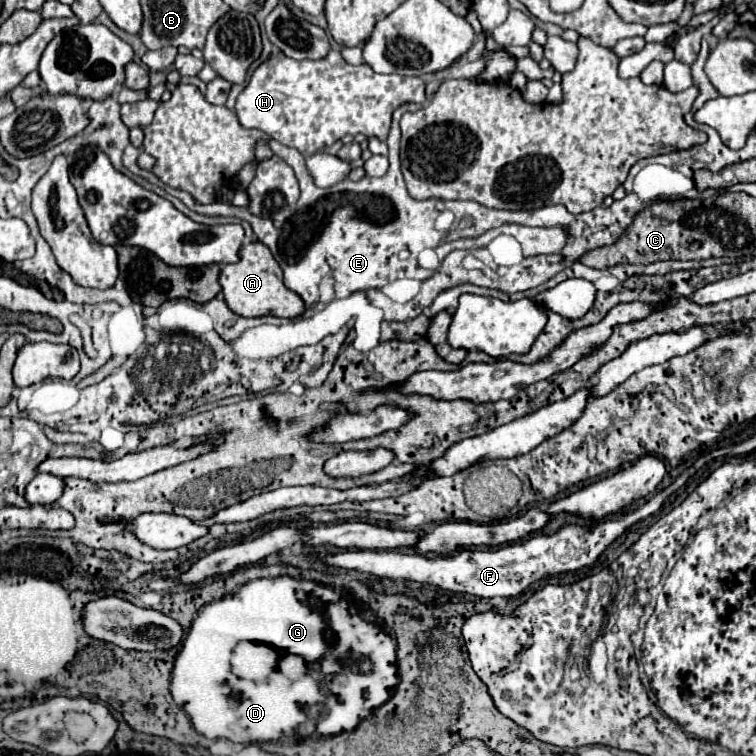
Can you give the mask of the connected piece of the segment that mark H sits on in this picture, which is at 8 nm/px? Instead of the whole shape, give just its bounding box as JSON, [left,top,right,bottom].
[237,51,425,157]

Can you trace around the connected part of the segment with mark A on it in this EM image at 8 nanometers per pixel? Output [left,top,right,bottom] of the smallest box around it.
[219,241,305,319]

